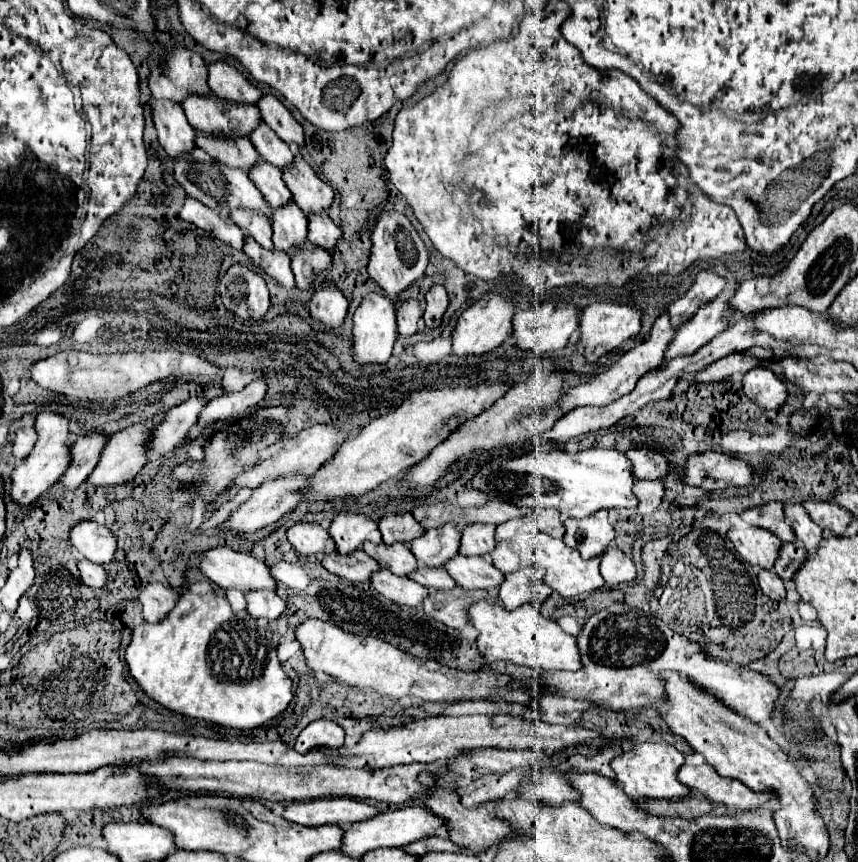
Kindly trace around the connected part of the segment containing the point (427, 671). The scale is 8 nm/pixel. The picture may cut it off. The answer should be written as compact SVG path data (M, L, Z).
M304 621L296 629L296 639L300 641L306 663L312 671L322 671L334 679L340 679L346 685L356 689L372 689L380 697L400 699L406 695L414 695L420 703L458 703L458 701L482 701L490 705L510 707L512 703L504 699L506 693L512 693L512 677L510 675L492 675L486 671L456 671L440 665L434 659L418 659L400 651L398 647L378 639L378 637L362 637L352 635L336 625L328 625L324 621Z

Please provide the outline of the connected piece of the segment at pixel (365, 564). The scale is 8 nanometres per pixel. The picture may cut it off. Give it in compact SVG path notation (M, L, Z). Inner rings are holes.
M360 549L350 553L350 555L332 553L332 555L322 559L322 565L330 573L334 573L334 575L350 581L350 583L368 583L372 573L376 573L380 569L380 565L374 563L372 557L368 557Z

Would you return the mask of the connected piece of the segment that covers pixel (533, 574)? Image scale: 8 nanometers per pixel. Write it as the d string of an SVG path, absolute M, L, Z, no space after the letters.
M534 565L522 567L516 573L508 573L498 595L504 609L512 611L524 603L544 603L550 597L552 589L542 581L542 577L542 569Z

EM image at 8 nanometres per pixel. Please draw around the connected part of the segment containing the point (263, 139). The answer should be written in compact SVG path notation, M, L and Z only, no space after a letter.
M260 123L254 133L250 133L250 141L256 147L258 153L262 153L262 159L284 169L294 161L294 153L290 151L288 143L284 143L266 123Z

